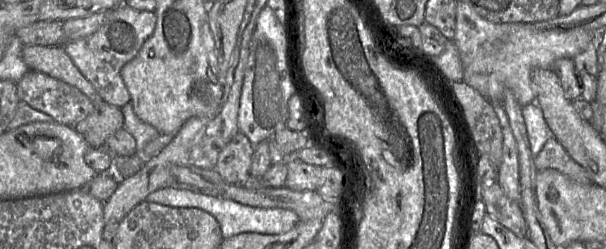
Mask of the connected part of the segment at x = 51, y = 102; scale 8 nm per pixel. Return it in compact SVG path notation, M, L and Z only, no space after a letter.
M28 71L24 75L17 83L17 93L20 101L50 115L55 122L66 126L74 127L94 110L94 104L78 88L38 71Z

